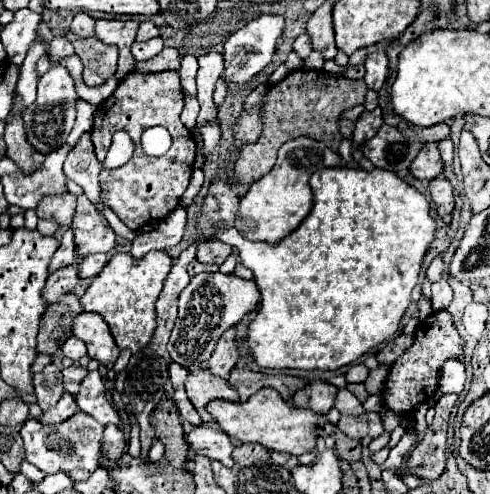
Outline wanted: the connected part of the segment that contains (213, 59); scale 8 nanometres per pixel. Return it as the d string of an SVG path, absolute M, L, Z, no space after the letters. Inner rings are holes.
M215 51L201 55L197 73L197 99L201 103L201 113L197 119L197 127L193 129L195 133L199 133L199 125L215 119L217 115L217 107L213 103L213 91L219 77L221 77L221 55Z

